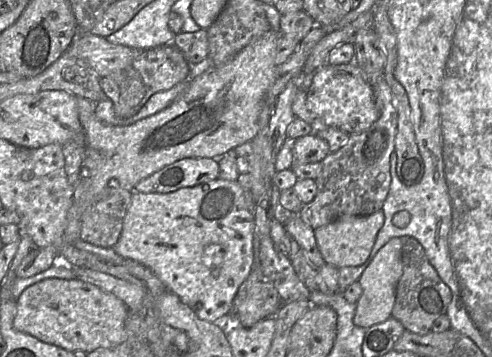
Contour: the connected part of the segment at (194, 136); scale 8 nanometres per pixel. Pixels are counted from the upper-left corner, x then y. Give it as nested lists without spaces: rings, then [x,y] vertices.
[[[270,29],[266,33],[264,33],[262,36],[254,39],[250,44],[248,44],[244,49],[242,49],[233,59],[231,59],[229,62],[221,65],[221,66],[211,66],[210,69],[205,71],[204,73],[188,79],[188,86],[184,90],[182,94],[179,95],[179,97],[173,101],[168,107],[161,110],[160,112],[149,116],[147,118],[141,119],[136,121],[133,124],[130,125],[122,125],[122,126],[115,126],[115,125],[108,125],[102,121],[100,121],[96,115],[96,102],[93,102],[91,100],[88,100],[84,97],[77,97],[77,109],[79,114],[79,119],[84,131],[84,134],[86,136],[86,148],[85,148],[85,158],[83,161],[83,174],[78,181],[78,183],[75,185],[74,188],[74,195],[73,195],[73,203],[71,206],[71,213],[70,217],[68,219],[66,228],[64,230],[64,240],[69,243],[73,244],[80,239],[80,232],[81,232],[81,223],[80,223],[80,217],[83,214],[83,212],[89,208],[92,204],[97,202],[99,199],[102,198],[102,192],[105,188],[109,186],[110,181],[116,180],[118,185],[126,189],[128,191],[134,191],[134,188],[138,182],[141,180],[147,178],[151,174],[157,172],[161,168],[170,165],[180,159],[184,158],[214,158],[218,159],[224,155],[227,154],[232,149],[235,149],[237,146],[250,142],[255,135],[258,132],[259,129],[259,115],[262,111],[263,107],[266,104],[266,94],[273,83],[274,80],[274,72],[276,68],[275,64],[275,55],[276,55],[276,48],[278,44],[280,33],[279,31],[275,29]]]

